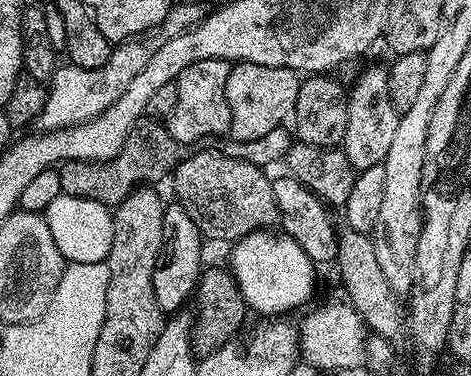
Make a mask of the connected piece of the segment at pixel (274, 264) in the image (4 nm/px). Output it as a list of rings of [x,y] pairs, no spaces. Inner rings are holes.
[[[259,231],[233,242],[228,268],[233,273],[240,291],[244,295],[247,306],[258,313],[274,313],[270,315],[286,315],[289,309],[298,309],[314,293],[315,262],[304,255],[304,251],[291,237],[281,231]]]

